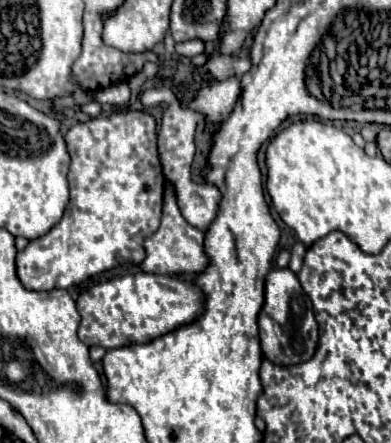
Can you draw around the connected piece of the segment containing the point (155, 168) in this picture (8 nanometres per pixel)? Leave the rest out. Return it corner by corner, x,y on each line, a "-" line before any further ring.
120,109
108,113
106,117
100,115
86,123
74,123
66,131
64,141
72,159
68,171
70,203
64,217
44,237
30,241
28,247
16,257
16,273
20,275
24,287
32,291
50,291
56,287
68,289
122,263
140,265
146,257
144,237
150,237
160,227
164,173
156,145
156,119
150,113

